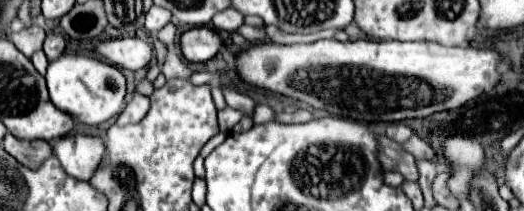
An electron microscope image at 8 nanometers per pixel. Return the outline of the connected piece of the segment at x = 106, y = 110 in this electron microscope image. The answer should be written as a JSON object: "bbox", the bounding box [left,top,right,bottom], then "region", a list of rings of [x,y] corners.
{"bbox":[45,55,127,125],"region":[[[63,55],[49,63],[45,79],[47,79],[47,89],[49,89],[51,101],[61,111],[69,113],[75,121],[81,121],[87,125],[99,125],[123,111],[125,93],[127,93],[125,75],[117,67],[105,63],[97,57]]]}

